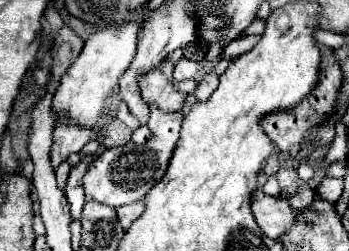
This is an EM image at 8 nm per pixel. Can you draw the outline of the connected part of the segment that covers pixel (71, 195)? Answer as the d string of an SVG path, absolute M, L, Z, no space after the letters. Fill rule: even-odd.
M80 161L78 165L74 165L72 171L70 171L66 189L64 189L68 203L70 203L70 213L72 213L74 219L80 219L82 205L86 203L86 195L84 195L84 189L82 189L82 177L84 177L86 169L88 169L88 161Z

